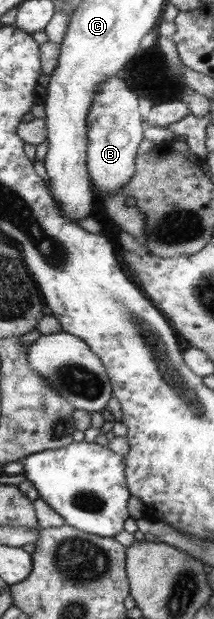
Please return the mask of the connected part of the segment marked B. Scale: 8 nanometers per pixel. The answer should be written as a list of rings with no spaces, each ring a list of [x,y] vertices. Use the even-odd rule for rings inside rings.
[[[116,76],[107,78],[96,89],[88,112],[88,169],[99,199],[105,194],[115,194],[129,182],[135,170],[135,150],[141,136],[141,118],[137,114],[137,96],[123,80]]]

